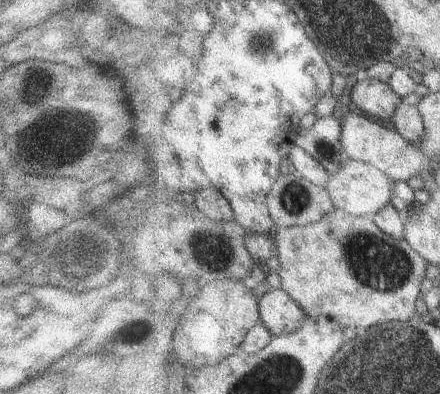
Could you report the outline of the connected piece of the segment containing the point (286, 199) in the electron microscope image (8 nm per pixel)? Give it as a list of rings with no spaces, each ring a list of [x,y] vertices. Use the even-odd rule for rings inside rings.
[[[297,172],[283,174],[279,182],[276,182],[274,189],[267,199],[268,207],[271,208],[272,218],[275,220],[277,229],[307,226],[314,222],[320,222],[332,210],[335,210],[335,203],[330,198],[330,192],[326,188],[320,188],[312,180],[308,180]]]

